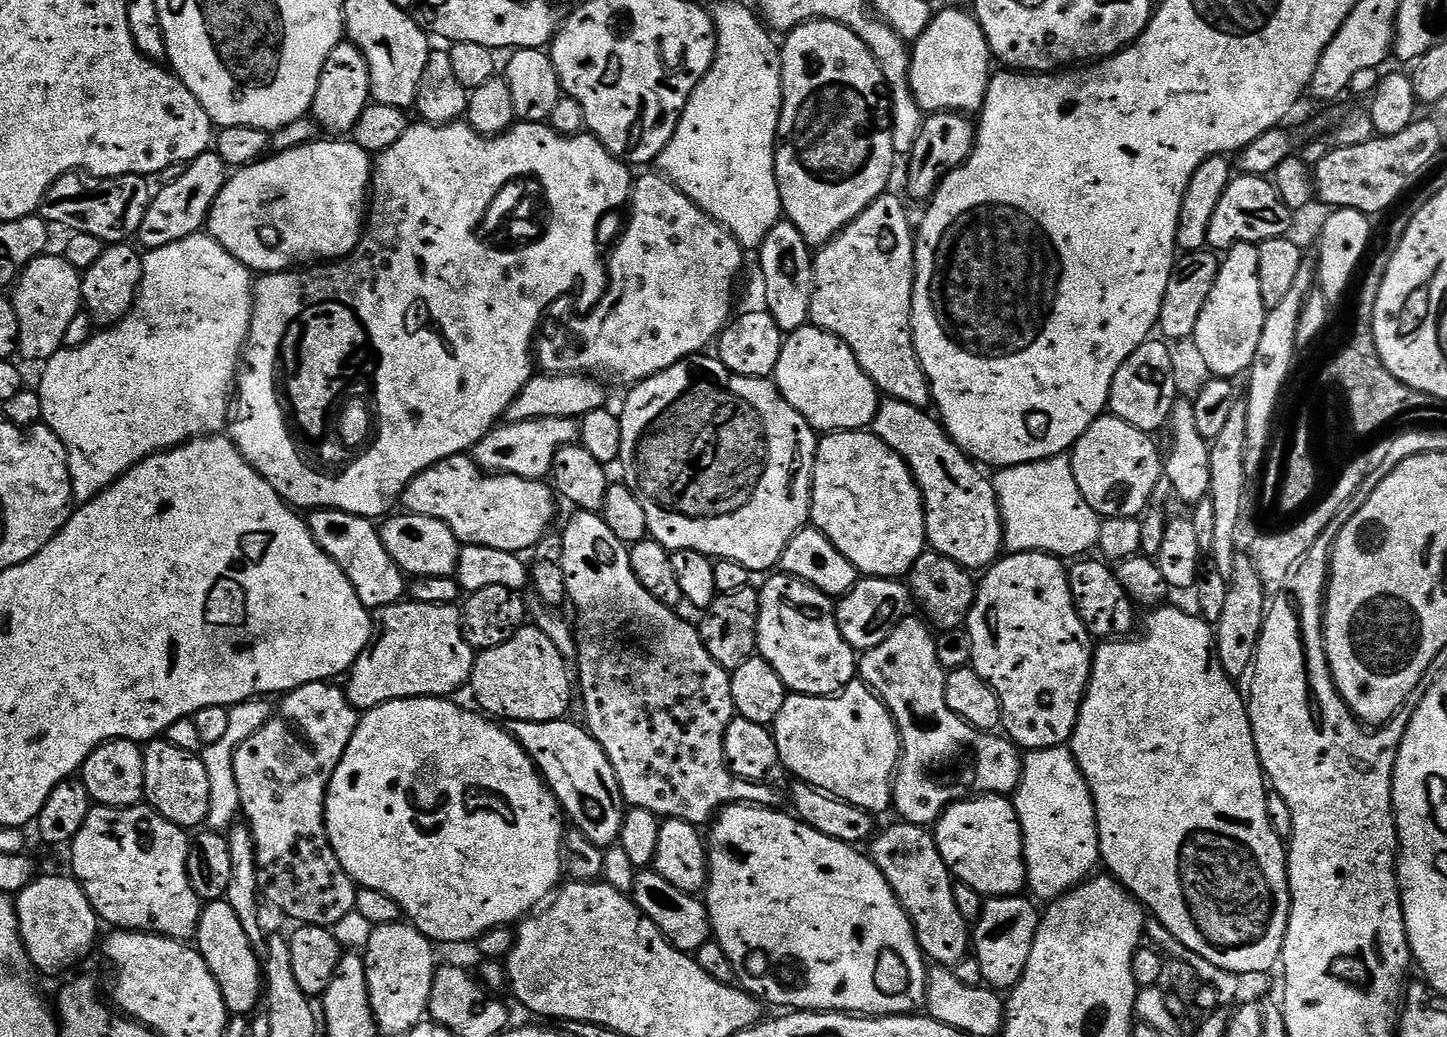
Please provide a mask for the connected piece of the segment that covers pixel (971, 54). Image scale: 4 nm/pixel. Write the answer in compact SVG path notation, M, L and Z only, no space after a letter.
M949 7L943 11L933 15L925 32L911 45L912 65L908 71L908 85L912 88L912 97L925 114L979 113L984 107L984 95L994 72L992 49L971 11Z

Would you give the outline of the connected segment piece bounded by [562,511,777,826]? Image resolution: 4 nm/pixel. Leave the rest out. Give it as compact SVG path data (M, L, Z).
M594 512L575 513L576 517L569 522L565 528L562 528L562 574L566 574L566 590L568 591L568 600L570 604L576 607L576 620L574 619L574 631L576 633L576 663L575 667L580 668L580 680L578 676L578 700L584 703L584 710L586 712L586 727L591 732L592 737L598 742L598 746L602 746L602 750L606 754L606 758L610 758L610 766L614 766L614 774L618 778L618 786L624 795L625 805L641 808L642 810L650 810L655 816L659 816L664 820L681 820L682 822L690 822L697 826L707 825L709 822L715 821L718 813L731 804L754 804L757 806L772 806L777 802L776 792L768 785L768 782L757 782L754 780L744 780L740 776L733 774L728 769L728 763L724 757L724 735L726 734L726 726L732 721L734 709L732 707L732 678L729 669L718 666L718 662L714 662L714 658L710 658L710 650L706 650L706 646L700 637L700 629L695 623L691 624L688 620L683 620L679 615L679 611L667 608L662 602L658 602L658 598L654 598L654 594L650 594L650 590L646 590L646 586L642 586L642 582L638 582L638 577L634 575L634 566L630 566L630 554L628 553L629 545L623 544L618 538L614 538L614 533L610 531L610 526L606 526L603 515Z

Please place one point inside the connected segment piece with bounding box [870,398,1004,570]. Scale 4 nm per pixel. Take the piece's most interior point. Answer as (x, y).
(962, 517)

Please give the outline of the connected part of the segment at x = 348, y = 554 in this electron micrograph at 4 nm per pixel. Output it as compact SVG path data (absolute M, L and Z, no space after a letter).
M317 508L307 513L308 528L314 542L350 578L354 594L369 610L399 604L406 596L406 574L396 565L394 558L386 554L386 546L380 537L380 528L365 516L355 516L333 508Z

